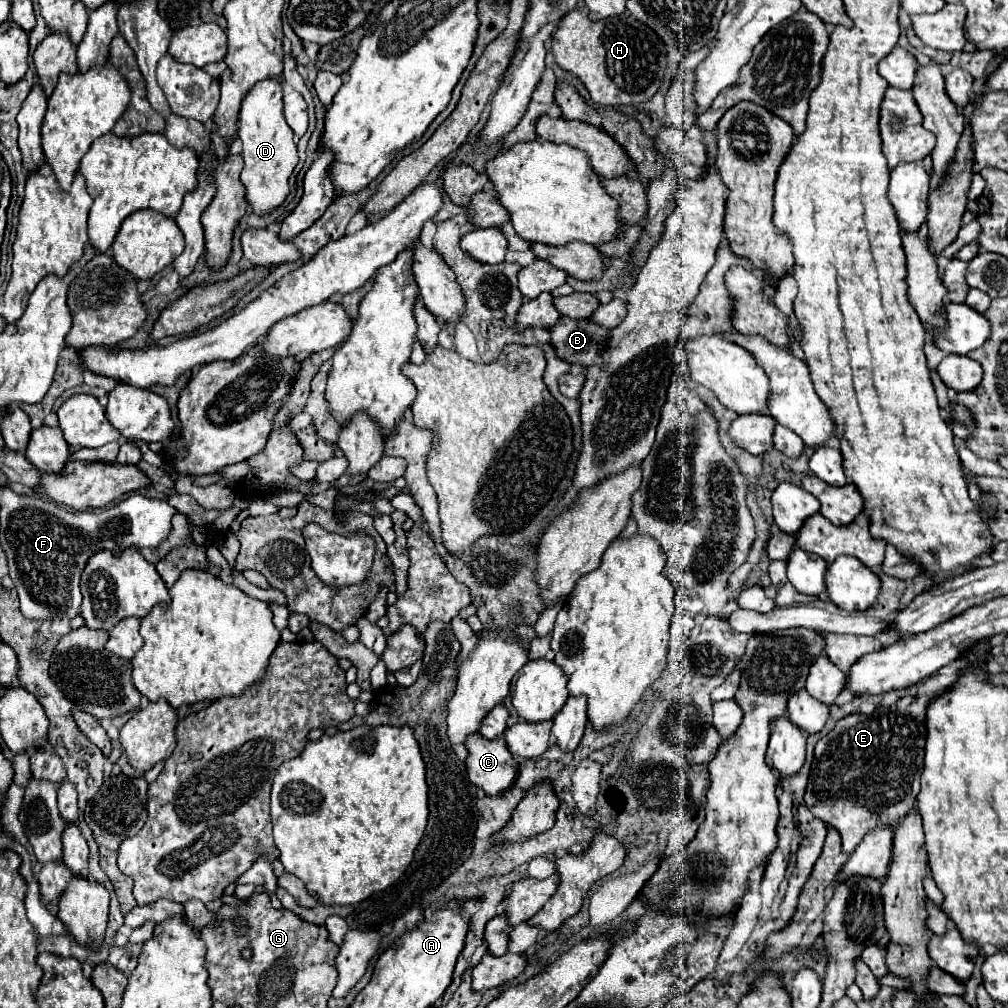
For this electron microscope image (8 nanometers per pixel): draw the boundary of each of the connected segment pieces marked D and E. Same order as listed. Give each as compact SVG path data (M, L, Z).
M272 80L258 82L242 100L238 118L238 138L242 140L244 168L240 180L246 188L246 202L252 206L254 214L274 212L290 194L288 178L298 162L294 134L284 120L282 86Z
M904 696L892 704L890 700L882 702L872 714L850 714L818 740L804 802L814 816L840 832L842 848L852 852L834 884L856 874L872 878L886 876L894 842L892 826L916 806L920 792L924 740L926 710L922 710L920 696Z

